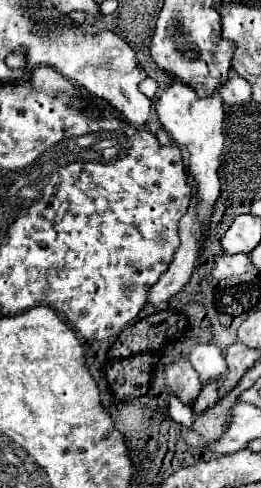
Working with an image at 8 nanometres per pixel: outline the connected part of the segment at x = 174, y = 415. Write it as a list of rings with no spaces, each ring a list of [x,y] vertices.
[[[167,389],[169,391],[169,415],[171,415],[171,419],[173,421],[177,421],[177,423],[181,423],[181,425],[191,425],[191,421],[193,421],[193,411],[191,411],[191,407],[189,405],[185,405],[171,389]]]

